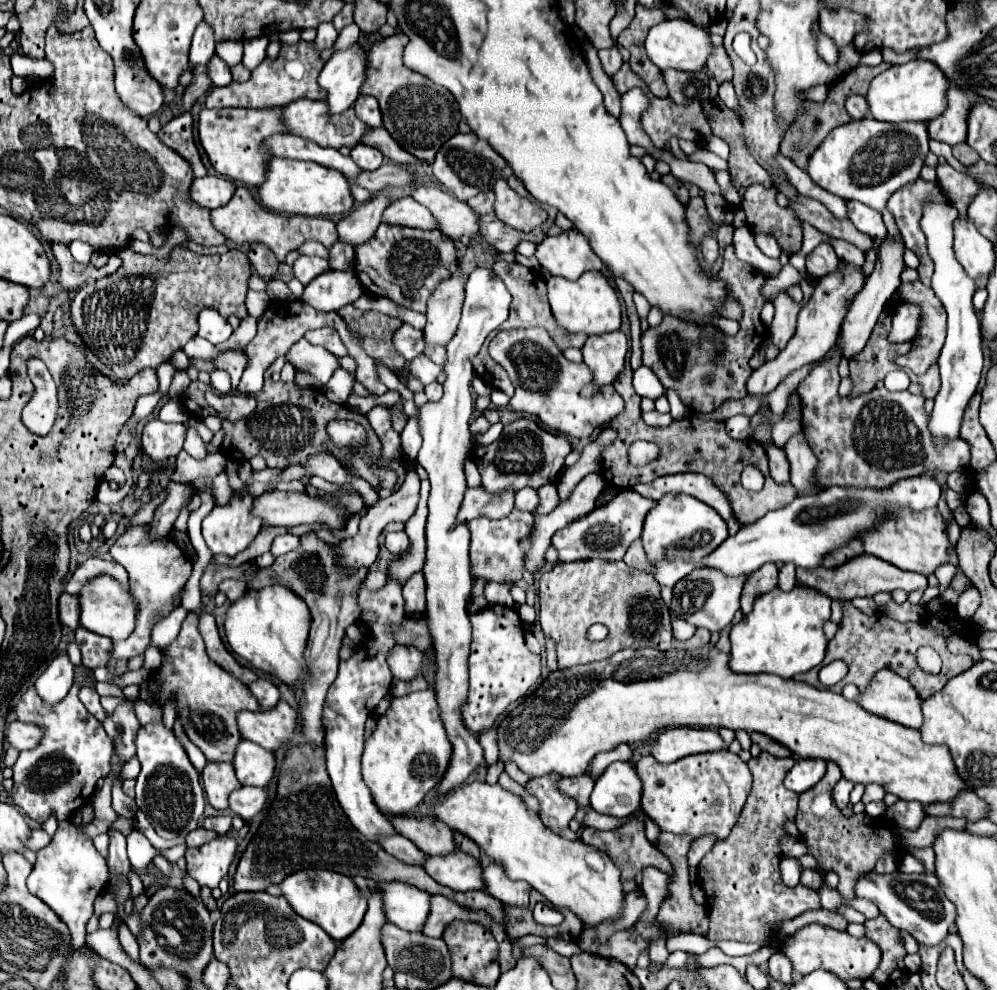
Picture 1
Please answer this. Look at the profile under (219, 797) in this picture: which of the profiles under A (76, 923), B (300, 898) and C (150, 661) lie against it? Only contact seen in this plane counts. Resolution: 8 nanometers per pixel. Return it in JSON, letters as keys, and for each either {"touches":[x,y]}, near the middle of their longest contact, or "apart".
{"A":"apart","B":"apart","C":"apart"}

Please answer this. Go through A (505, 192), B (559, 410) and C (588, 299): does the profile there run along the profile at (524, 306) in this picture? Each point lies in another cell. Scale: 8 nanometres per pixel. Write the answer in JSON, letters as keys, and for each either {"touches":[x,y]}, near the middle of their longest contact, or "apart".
{"A":"apart","B":{"touches":[536,326]},"C":{"touches":[554,318]}}

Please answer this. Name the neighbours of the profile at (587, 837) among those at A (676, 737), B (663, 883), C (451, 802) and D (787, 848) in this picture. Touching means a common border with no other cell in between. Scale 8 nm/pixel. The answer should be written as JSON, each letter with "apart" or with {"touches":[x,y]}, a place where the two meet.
{"A":"apart","B":{"touches":[657,869]},"C":{"touches":[609,859]},"D":"apart"}

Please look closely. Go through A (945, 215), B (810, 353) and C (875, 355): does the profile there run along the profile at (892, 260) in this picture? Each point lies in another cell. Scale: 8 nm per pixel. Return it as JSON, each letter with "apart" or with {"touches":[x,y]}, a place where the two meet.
{"A":"apart","B":{"touches":[847,312]},"C":{"touches":[871,333]}}

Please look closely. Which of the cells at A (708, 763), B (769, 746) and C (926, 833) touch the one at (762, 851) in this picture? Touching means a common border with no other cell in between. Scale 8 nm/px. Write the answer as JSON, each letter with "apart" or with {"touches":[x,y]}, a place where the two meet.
{"A":{"touches":[743,804]},"B":{"touches":[774,755]},"C":{"touches":[797,806]}}

